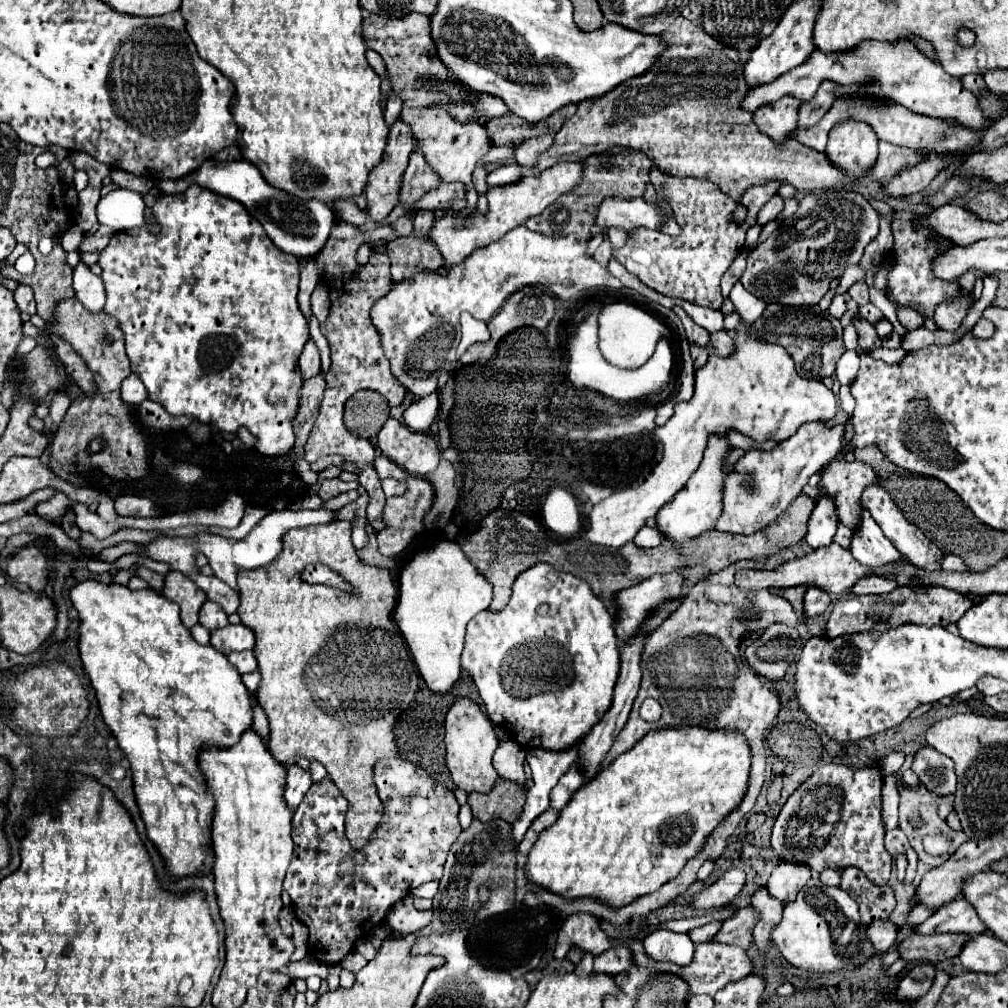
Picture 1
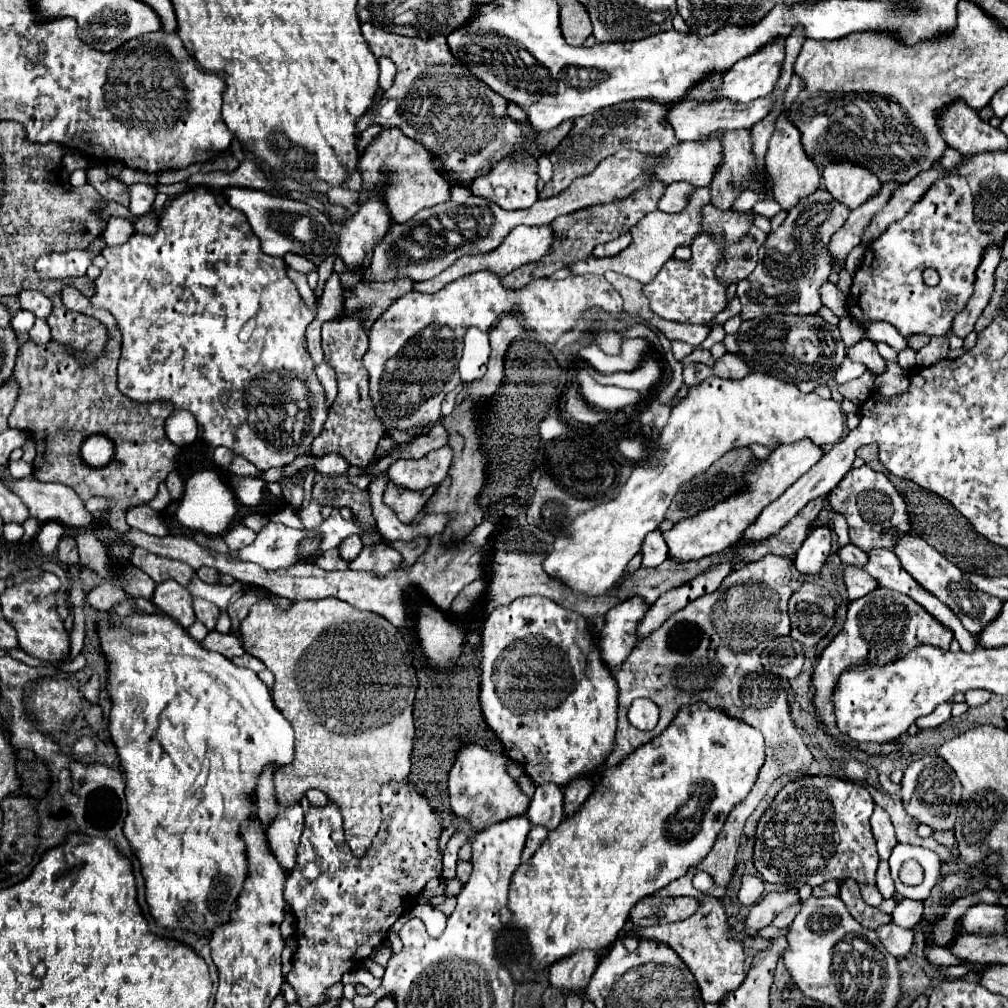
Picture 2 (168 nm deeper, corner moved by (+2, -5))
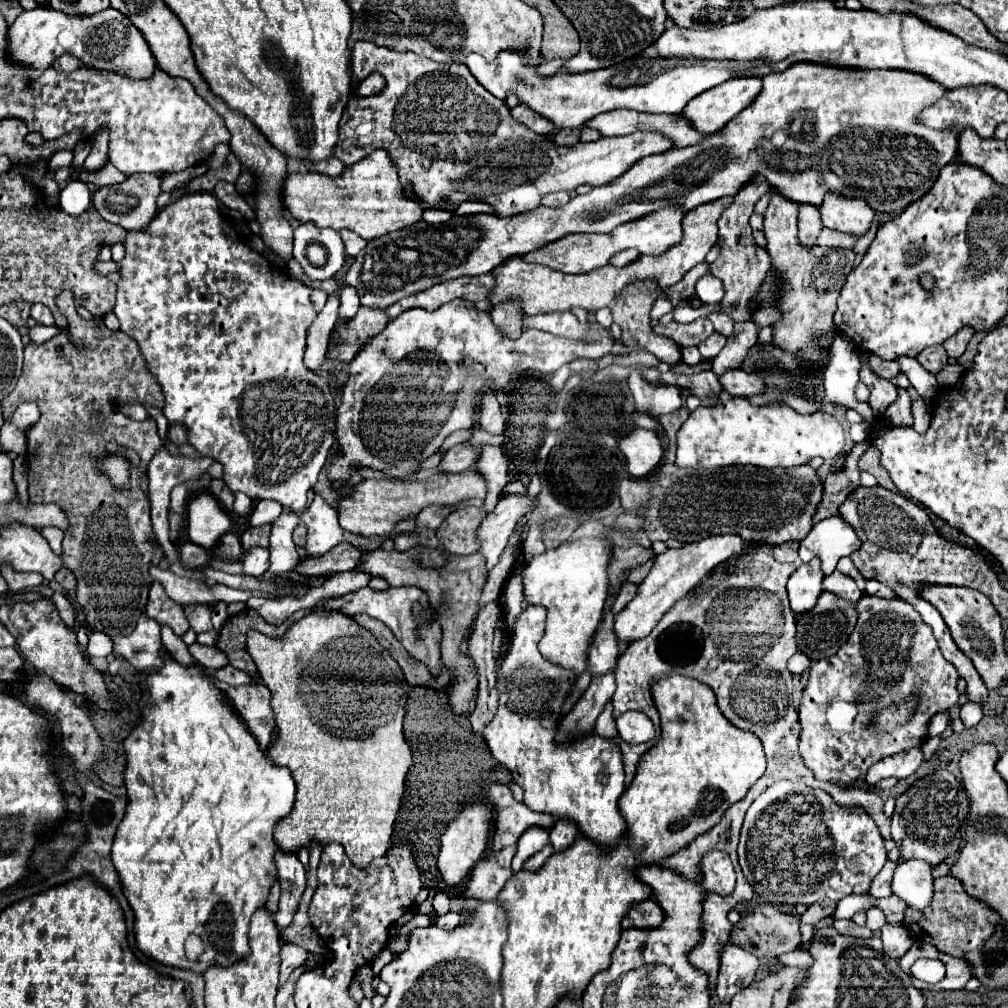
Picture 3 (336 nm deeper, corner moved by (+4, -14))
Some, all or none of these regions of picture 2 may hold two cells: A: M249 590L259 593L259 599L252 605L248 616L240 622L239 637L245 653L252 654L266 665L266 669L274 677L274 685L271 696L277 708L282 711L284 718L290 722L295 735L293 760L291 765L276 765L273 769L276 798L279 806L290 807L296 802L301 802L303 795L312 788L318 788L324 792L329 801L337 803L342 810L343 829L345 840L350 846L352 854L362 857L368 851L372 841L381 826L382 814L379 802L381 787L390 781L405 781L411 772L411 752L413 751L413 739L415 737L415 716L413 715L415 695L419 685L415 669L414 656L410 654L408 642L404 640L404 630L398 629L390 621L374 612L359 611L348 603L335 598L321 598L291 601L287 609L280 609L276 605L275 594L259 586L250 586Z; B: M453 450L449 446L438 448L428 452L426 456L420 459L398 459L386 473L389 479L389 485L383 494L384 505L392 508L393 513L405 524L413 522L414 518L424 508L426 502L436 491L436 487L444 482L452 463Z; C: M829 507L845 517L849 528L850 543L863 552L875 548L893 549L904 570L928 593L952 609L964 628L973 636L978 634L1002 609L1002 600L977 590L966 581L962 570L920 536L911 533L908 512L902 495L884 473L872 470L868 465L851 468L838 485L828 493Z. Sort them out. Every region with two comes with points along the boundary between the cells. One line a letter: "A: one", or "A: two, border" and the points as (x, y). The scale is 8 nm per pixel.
A: one
B: two, border (389, 481), (412, 490), (423, 489), (429, 486), (435, 487)
C: two, border (910, 533), (899, 532), (894, 537), (893, 548)

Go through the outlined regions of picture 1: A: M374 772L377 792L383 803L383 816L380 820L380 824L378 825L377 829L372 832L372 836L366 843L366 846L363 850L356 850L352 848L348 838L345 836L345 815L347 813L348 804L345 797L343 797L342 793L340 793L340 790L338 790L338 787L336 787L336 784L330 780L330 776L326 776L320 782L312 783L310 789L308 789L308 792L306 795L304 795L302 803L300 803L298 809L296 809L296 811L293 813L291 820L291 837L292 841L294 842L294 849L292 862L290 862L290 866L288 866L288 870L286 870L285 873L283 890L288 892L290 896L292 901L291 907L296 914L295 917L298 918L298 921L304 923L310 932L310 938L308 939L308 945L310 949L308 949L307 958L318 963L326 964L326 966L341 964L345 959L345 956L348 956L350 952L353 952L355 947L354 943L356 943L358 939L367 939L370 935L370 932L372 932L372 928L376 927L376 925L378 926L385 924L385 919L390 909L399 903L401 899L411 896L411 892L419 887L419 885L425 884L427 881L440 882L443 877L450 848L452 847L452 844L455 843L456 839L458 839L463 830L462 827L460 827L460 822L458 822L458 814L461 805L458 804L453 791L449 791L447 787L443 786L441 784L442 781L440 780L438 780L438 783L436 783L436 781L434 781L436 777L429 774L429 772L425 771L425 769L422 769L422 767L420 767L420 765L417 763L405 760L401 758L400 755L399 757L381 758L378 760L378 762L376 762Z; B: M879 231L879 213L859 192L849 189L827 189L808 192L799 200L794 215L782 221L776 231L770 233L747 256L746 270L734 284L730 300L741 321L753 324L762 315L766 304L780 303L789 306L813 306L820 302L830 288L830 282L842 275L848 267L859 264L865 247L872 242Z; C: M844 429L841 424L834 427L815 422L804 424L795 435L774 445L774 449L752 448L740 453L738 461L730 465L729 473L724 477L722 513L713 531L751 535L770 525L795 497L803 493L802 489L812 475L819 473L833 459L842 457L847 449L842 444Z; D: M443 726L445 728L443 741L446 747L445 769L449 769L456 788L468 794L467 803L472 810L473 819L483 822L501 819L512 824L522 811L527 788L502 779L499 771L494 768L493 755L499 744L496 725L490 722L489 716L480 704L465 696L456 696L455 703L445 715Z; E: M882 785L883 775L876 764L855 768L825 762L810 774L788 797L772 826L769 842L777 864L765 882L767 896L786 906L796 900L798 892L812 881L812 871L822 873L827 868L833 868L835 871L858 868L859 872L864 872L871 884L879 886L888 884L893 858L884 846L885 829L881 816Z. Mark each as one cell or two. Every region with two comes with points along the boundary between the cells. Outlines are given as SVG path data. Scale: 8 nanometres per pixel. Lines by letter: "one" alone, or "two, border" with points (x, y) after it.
A: one
B: two, border (738, 282), (752, 293), (766, 303)
C: one
D: two, border (500, 777), (490, 792), (474, 791), (468, 794)
E: two, border (777, 862), (804, 863), (812, 870)

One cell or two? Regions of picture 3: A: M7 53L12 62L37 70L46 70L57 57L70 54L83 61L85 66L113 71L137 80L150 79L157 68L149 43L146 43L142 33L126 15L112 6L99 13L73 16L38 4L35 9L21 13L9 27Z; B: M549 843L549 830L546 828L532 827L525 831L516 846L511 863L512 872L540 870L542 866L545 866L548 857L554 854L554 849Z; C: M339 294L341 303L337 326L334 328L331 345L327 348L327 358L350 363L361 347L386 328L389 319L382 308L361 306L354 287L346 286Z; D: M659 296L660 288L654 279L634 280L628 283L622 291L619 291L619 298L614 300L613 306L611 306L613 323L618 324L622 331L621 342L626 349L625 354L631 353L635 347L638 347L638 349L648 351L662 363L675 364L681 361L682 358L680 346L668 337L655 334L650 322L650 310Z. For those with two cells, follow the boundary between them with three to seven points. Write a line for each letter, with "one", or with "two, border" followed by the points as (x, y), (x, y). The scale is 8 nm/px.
A: one
B: two, border (549, 844), (538, 850), (524, 863), (525, 869)
C: two, border (361, 306), (354, 316), (345, 322), (337, 324)
D: one

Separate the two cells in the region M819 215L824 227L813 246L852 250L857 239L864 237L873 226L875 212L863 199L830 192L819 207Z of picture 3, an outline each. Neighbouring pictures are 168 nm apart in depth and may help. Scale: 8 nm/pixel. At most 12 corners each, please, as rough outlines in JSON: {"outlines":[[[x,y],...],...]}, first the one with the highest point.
{"outlines":[[[826,194],[824,227],[855,238],[873,226],[863,199]],[[823,227],[813,246],[852,250],[857,238]]]}

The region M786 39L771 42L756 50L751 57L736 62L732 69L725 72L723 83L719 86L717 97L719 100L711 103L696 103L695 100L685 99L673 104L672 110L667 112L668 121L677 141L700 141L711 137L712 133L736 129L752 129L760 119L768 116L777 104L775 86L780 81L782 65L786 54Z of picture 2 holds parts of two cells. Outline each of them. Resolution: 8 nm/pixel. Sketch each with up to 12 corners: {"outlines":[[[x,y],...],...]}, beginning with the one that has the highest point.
{"outlines":[[[786,39],[725,72],[717,97],[741,104],[780,81]],[[777,91],[745,104],[685,99],[667,112],[677,141],[752,129]]]}

